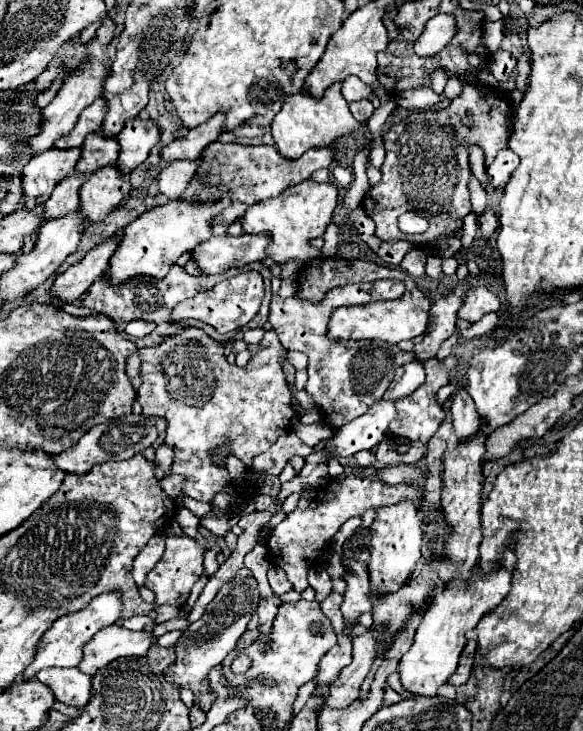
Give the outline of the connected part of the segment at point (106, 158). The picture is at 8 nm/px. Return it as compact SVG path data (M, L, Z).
M99 132L89 134L85 138L81 150L83 150L81 158L75 166L75 172L79 172L79 174L93 174L107 164L115 164L117 156L119 156L117 138L107 138Z

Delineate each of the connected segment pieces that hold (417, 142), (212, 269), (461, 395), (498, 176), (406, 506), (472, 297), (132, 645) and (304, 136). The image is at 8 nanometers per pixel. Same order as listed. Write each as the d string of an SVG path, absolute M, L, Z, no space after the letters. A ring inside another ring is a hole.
M463 84L461 96L457 96L443 110L413 110L399 124L393 124L385 134L385 162L379 168L381 180L371 186L361 206L369 214L369 218L377 224L375 234L381 240L407 240L417 246L427 242L435 242L441 236L451 236L451 232L461 230L463 218L469 214L469 190L467 182L471 176L467 146L477 144L487 150L483 140L483 124L489 120L491 134L495 132L495 122L499 122L489 112L511 112L509 98L505 94L491 88L475 88ZM403 212L423 212L423 218L429 222L429 230L425 234L401 234L397 228L397 218Z
M243 234L239 238L233 238L233 236L211 236L209 240L199 244L197 248L193 248L191 260L199 266L199 270L203 274L223 274L229 268L241 268L241 266L247 266L251 262L263 260L267 256L265 248L267 248L269 242L271 242L269 236L263 236L263 234L257 234L257 236L255 234Z
M465 388L455 394L451 404L453 404L451 406L453 428L457 434L457 440L469 440L481 428L481 420L479 420L479 414L475 412L475 404Z
M509 148L501 150L497 154L497 158L487 166L487 176L493 188L503 188L509 182L511 172L519 166L519 158L513 156L513 152Z
M401 500L399 504L385 506L377 510L377 518L371 524L371 544L369 544L369 580L371 580L371 594L391 594L397 592L413 574L415 564L421 560L423 548L423 516L415 508L411 500Z
M479 286L479 288L471 288L465 292L463 306L459 308L457 316L461 320L467 320L467 322L477 322L485 314L497 312L499 308L501 308L499 298L495 294L491 294L485 286Z
M113 624L97 632L91 642L83 646L83 660L79 662L79 670L93 676L99 668L123 656L145 656L153 644L153 636L145 630L133 632L123 628L121 624Z
M333 84L319 100L303 92L289 96L281 112L273 118L271 134L277 144L279 154L287 160L295 160L311 148L325 148L325 146L335 144L335 140L351 134L357 128L359 128L359 122L353 118L353 114L349 112L347 100L341 96L341 84Z

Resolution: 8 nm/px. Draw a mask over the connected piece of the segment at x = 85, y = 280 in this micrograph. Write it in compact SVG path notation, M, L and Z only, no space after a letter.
M117 236L107 238L103 244L89 250L79 264L73 264L67 272L57 274L53 286L49 288L49 296L61 302L79 300L89 290L89 286L105 274L109 258L115 252L115 248L117 248Z

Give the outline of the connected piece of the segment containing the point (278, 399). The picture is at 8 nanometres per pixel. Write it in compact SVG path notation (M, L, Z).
M181 328L175 336L169 336L159 344L159 348L143 348L141 356L141 388L137 392L137 400L143 406L143 416L159 416L167 420L167 436L165 444L173 448L175 462L171 466L171 474L181 474L185 478L183 494L201 502L211 502L215 494L219 494L229 482L225 461L215 464L211 460L211 448L219 448L227 444L229 454L237 456L247 468L251 466L257 454L267 452L279 436L287 432L291 424L291 394L283 376L283 358L281 345L274 330L266 331L260 343L261 350L253 352L249 364L245 368L233 366L223 356L223 344L209 338L201 328Z

